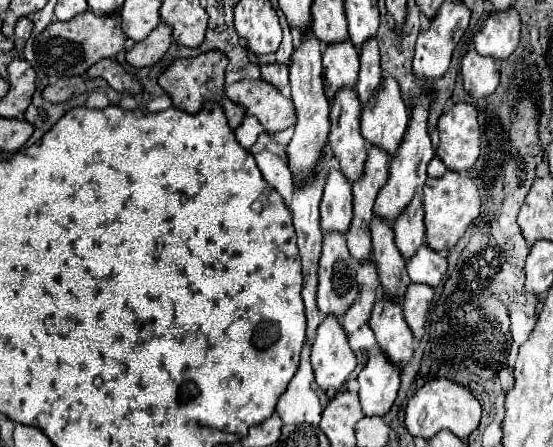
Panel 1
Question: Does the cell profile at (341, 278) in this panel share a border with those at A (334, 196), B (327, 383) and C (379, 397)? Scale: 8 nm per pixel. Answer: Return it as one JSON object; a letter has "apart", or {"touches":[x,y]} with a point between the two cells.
{"A":{"touches":[335,231]},"B":{"touches":[333,316]},"C":"apart"}

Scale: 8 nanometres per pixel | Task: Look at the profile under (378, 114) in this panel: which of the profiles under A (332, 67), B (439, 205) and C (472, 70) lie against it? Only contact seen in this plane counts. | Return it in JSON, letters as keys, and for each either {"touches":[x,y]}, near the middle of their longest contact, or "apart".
{"A":"apart","B":"apart","C":"apart"}

